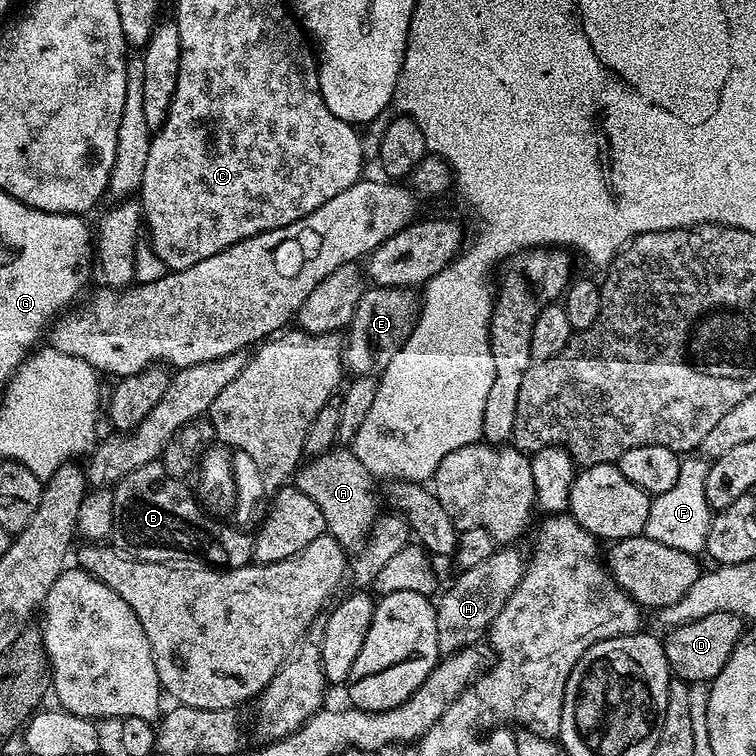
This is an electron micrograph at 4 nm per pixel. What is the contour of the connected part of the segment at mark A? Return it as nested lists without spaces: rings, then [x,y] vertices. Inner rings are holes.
[[[344,446],[333,447],[321,456],[301,463],[294,473],[294,487],[314,494],[314,506],[318,506],[322,518],[326,518],[327,535],[333,536],[346,550],[359,549],[381,515],[382,496],[376,493],[376,484],[377,477]]]

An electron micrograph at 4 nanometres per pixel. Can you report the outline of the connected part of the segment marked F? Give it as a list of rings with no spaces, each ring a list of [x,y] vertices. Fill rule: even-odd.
[[[681,459],[678,470],[678,482],[666,490],[666,494],[655,497],[650,506],[648,521],[643,535],[654,538],[654,542],[662,542],[666,546],[674,546],[683,552],[703,553],[706,549],[706,538],[712,525],[713,511],[706,502],[706,478],[709,461]]]

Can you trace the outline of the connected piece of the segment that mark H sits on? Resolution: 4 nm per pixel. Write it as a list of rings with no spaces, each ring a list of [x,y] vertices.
[[[500,546],[494,554],[490,554],[490,558],[478,562],[478,566],[470,566],[455,573],[456,581],[444,593],[441,591],[440,600],[435,601],[441,657],[453,656],[461,648],[479,645],[487,637],[488,627],[502,606],[506,606],[510,594],[524,577],[525,567],[525,553],[523,556],[516,546]]]

